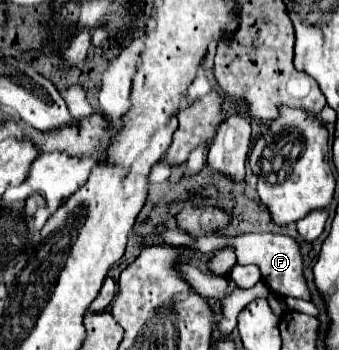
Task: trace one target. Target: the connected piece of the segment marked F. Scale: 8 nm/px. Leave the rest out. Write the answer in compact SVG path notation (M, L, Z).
M242 234L236 236L234 240L234 252L238 256L238 264L254 264L260 268L262 280L264 284L270 288L270 292L278 298L302 298L302 300L310 300L310 292L304 280L304 272L302 272L302 252L300 252L300 244L284 234Z

